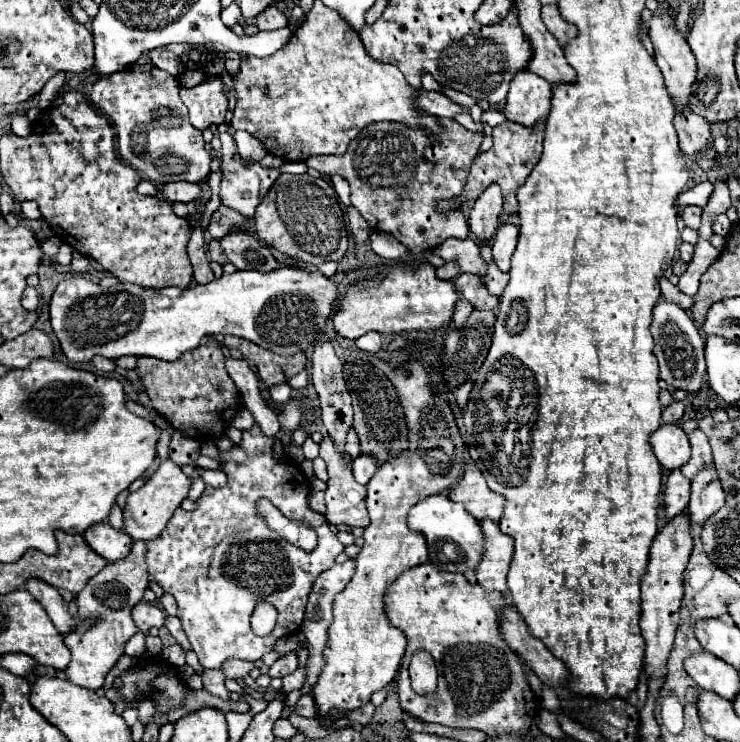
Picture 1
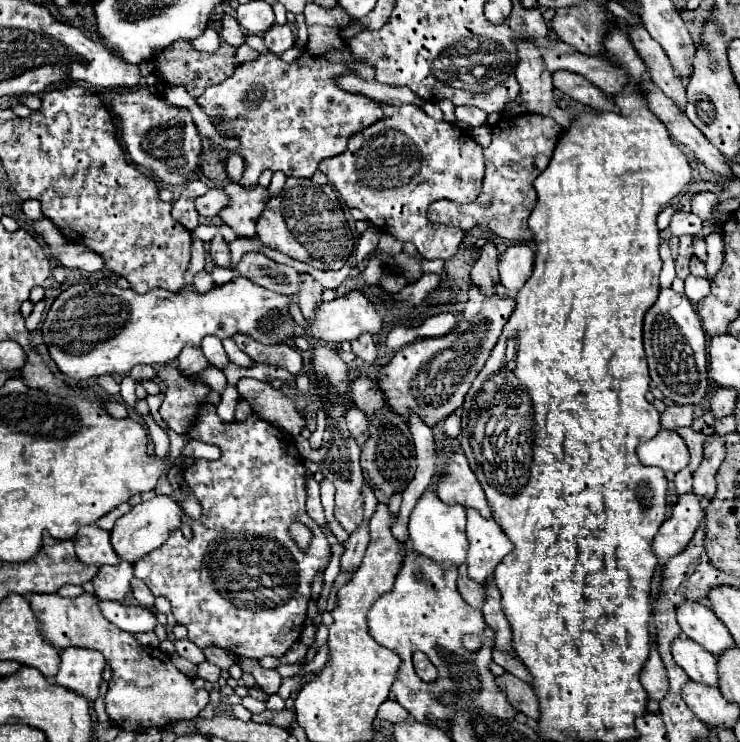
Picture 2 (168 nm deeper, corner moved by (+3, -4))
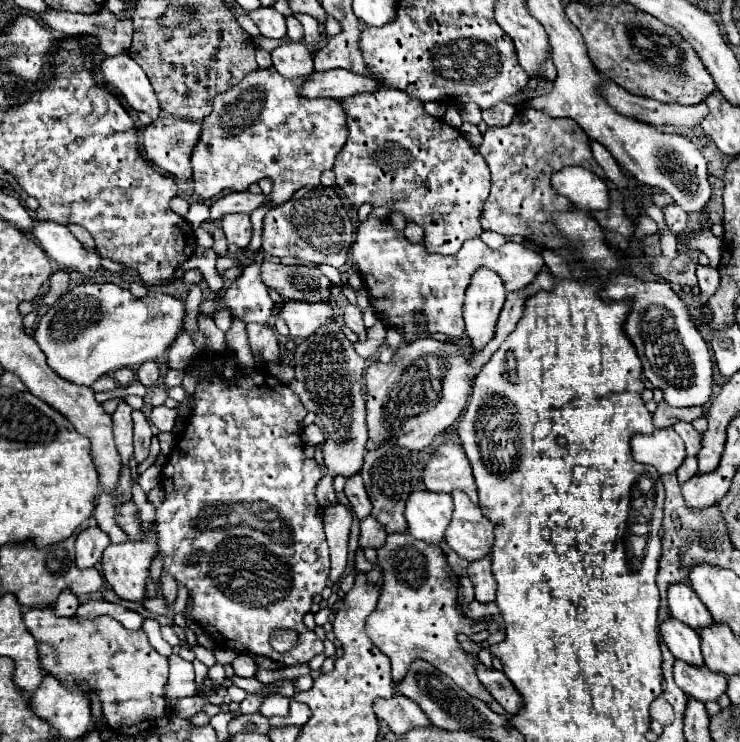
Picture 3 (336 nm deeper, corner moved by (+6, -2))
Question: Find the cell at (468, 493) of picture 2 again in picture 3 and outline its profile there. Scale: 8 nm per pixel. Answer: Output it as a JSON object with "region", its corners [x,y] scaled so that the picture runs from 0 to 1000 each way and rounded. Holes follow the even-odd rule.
{"region":[[[599,596],[599,601],[591,604],[582,623],[574,628],[572,636],[572,652],[582,663],[601,663],[609,666],[615,660],[628,663],[639,679],[645,679],[645,658],[636,639],[634,620],[618,596]]]}

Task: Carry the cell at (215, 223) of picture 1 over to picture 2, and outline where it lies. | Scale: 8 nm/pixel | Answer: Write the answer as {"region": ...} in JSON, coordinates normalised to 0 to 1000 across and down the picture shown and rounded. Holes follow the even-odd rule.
{"region":[[[411,369],[411,391],[405,391],[403,399],[403,410],[411,429],[422,431],[427,426],[427,410],[435,407],[432,396],[435,396],[435,385],[419,369]]]}

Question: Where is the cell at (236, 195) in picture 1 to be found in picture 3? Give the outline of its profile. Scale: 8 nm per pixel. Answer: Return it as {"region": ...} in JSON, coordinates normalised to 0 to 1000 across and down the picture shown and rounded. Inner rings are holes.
{"region":[[[309,288],[309,291],[301,291],[299,307],[301,307],[304,318],[307,318],[307,326],[320,329],[323,334],[334,334],[334,332],[336,332],[339,315],[342,315],[336,291],[326,291],[326,288]]]}

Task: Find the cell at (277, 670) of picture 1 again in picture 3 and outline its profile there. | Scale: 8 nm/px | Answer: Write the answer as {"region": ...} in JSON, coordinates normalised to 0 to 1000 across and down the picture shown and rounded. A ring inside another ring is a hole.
{"region":[[[315,911],[315,922],[320,922],[320,926],[335,935],[350,935],[353,927],[358,927],[358,922],[353,922],[350,914],[345,914],[345,911],[339,914],[320,914],[320,911]]]}

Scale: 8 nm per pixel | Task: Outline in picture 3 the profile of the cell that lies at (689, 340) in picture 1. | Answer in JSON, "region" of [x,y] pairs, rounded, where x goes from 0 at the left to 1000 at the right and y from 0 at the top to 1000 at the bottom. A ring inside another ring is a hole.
{"region":[[[855,369],[828,372],[818,383],[812,399],[823,404],[855,404],[855,415],[845,434],[845,447],[861,469],[861,477],[869,488],[869,504],[885,523],[896,528],[899,542],[907,547],[955,544],[964,515],[961,474],[923,402],[915,399],[901,380],[872,380]]]}

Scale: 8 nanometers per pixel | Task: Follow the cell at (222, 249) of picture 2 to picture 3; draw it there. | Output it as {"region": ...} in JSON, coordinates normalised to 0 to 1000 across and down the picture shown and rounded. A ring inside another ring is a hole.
{"region":[[[293,307],[288,313],[288,337],[293,345],[304,345],[307,342],[307,323],[304,323],[304,315],[299,307]]]}

